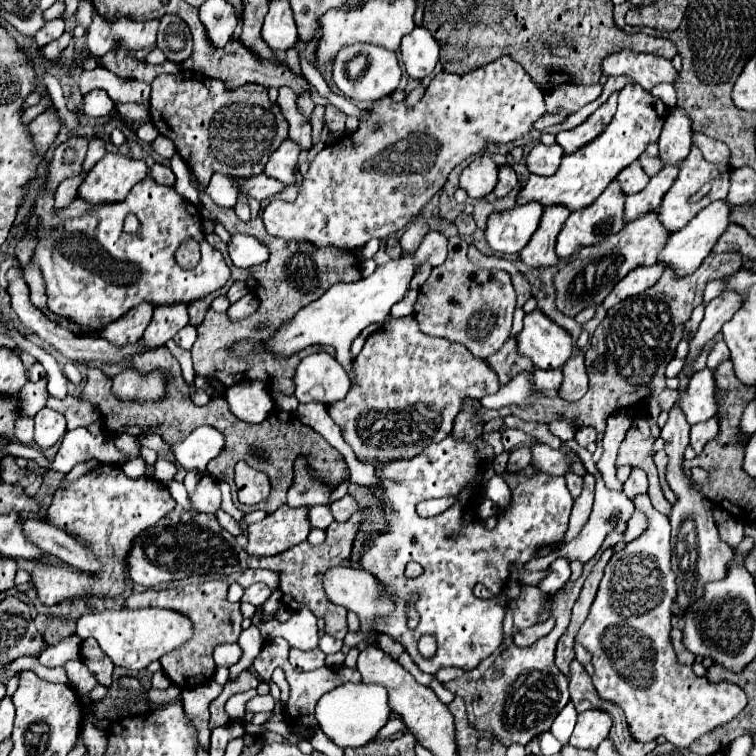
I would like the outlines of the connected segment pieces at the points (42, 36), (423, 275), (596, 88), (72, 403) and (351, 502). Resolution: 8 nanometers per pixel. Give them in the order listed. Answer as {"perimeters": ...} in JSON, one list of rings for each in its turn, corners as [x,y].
{"perimeters":[[[[61,19],[47,21],[47,25],[45,25],[37,35],[35,35],[35,43],[37,43],[39,47],[45,47],[47,43],[59,39],[59,37],[63,35],[63,31],[65,31],[65,23],[63,23]]],[[[423,265],[421,269],[417,269],[417,273],[415,273],[415,277],[413,277],[413,281],[411,281],[411,289],[415,289],[415,291],[419,291],[421,289],[421,285],[427,281],[427,277],[429,277],[429,273],[431,273],[431,267],[429,265]]],[[[601,83],[583,87],[583,85],[573,85],[573,87],[559,87],[557,91],[549,91],[545,95],[545,105],[547,111],[557,111],[557,109],[565,109],[569,113],[579,111],[583,105],[595,101],[603,91]]],[[[47,397],[47,407],[59,411],[61,415],[65,415],[67,419],[67,429],[77,429],[77,427],[87,427],[89,423],[93,423],[95,419],[101,417],[99,409],[87,401],[79,401],[75,397],[63,397],[63,399],[55,399],[55,397]]],[[[345,495],[343,499],[339,499],[339,501],[335,501],[335,503],[331,505],[331,513],[333,513],[335,521],[339,521],[339,523],[347,521],[355,511],[357,511],[357,503],[355,503],[355,499],[349,497],[349,495]]]]}

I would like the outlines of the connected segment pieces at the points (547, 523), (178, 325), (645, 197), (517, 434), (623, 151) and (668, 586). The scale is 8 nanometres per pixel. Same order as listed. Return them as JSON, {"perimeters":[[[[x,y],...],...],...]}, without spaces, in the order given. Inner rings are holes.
{"perimeters":[[[[449,435],[449,437],[445,437],[445,439],[439,441],[439,443],[431,443],[429,449],[425,449],[425,453],[419,453],[419,455],[409,457],[409,459],[397,459],[397,461],[391,461],[391,463],[387,463],[383,469],[377,469],[377,471],[375,471],[379,483],[373,485],[371,491],[373,491],[375,497],[379,497],[379,499],[383,501],[383,509],[385,509],[385,511],[383,511],[383,517],[385,517],[385,523],[387,523],[387,531],[383,531],[381,535],[371,535],[371,537],[367,539],[367,543],[365,543],[365,547],[363,547],[361,555],[359,555],[359,565],[361,565],[363,571],[371,573],[371,575],[381,583],[381,585],[385,585],[385,587],[389,585],[389,587],[393,589],[393,595],[391,595],[391,597],[393,597],[393,601],[395,601],[395,609],[393,609],[389,615],[385,615],[385,617],[377,617],[375,623],[373,623],[373,629],[375,629],[377,633],[385,633],[385,635],[389,635],[393,641],[399,641],[399,643],[403,645],[403,649],[411,655],[413,663],[415,663],[423,673],[431,673],[431,675],[433,675],[433,673],[437,673],[437,671],[443,669],[443,667],[461,667],[461,669],[465,669],[465,671],[471,671],[471,669],[475,669],[483,659],[487,659],[491,653],[495,653],[497,647],[499,647],[499,645],[503,643],[503,639],[505,639],[505,637],[503,637],[503,629],[501,629],[501,623],[503,623],[503,619],[505,619],[505,605],[501,605],[495,597],[497,597],[497,595],[507,587],[507,583],[509,583],[509,579],[511,579],[511,571],[513,571],[513,567],[517,565],[517,581],[519,581],[521,585],[533,585],[533,587],[537,587],[539,581],[545,579],[547,569],[545,569],[545,571],[537,571],[537,573],[529,573],[529,571],[525,571],[525,565],[527,565],[527,563],[537,555],[539,549],[543,549],[543,547],[555,547],[555,545],[559,545],[559,543],[565,539],[565,531],[567,531],[567,523],[569,523],[569,515],[571,515],[571,507],[573,507],[573,497],[571,497],[571,493],[569,493],[569,489],[567,489],[563,477],[553,477],[553,475],[547,475],[547,473],[533,473],[533,475],[507,473],[507,475],[503,475],[505,483],[507,483],[509,489],[511,489],[511,503],[509,503],[509,507],[497,511],[497,525],[495,525],[493,531],[487,531],[485,525],[479,523],[479,519],[473,519],[473,521],[469,521],[469,523],[463,523],[463,515],[465,515],[465,513],[473,513],[473,515],[477,517],[473,499],[471,499],[471,503],[461,503],[461,501],[457,501],[457,503],[455,503],[453,507],[449,507],[445,513],[435,515],[435,517],[429,517],[429,519],[423,519],[423,517],[417,515],[415,507],[417,507],[419,501],[433,499],[433,497],[459,497],[459,493],[461,493],[463,489],[467,489],[469,485],[473,485],[473,481],[477,479],[477,475],[479,475],[481,469],[483,469],[483,463],[481,463],[481,459],[479,459],[479,447],[473,445],[473,443],[467,443],[467,441],[457,441],[457,439],[453,439],[453,437]],[[409,561],[417,561],[417,563],[423,567],[423,573],[421,573],[419,577],[415,577],[415,579],[407,579],[407,577],[403,575],[403,569],[405,569],[405,565],[407,565]],[[477,583],[481,583],[481,585],[484,585],[489,589],[489,592],[492,594],[490,599],[487,599],[487,601],[481,601],[481,599],[477,599],[477,597],[473,595],[473,587],[475,587]],[[409,593],[417,593],[417,595],[419,595],[417,611],[419,611],[419,615],[421,615],[421,623],[419,623],[417,629],[409,629],[409,627],[407,627],[407,619],[405,619],[405,599],[409,597]],[[423,633],[431,633],[431,635],[435,635],[435,637],[437,637],[437,645],[439,645],[437,655],[435,655],[433,659],[429,659],[429,661],[425,661],[425,659],[419,655],[419,651],[417,651],[417,641],[419,641],[419,637],[421,637]]],[[[171,305],[171,307],[161,307],[155,309],[153,319],[149,327],[145,329],[141,337],[141,347],[145,351],[163,347],[169,339],[175,337],[179,329],[183,329],[189,323],[187,317],[187,305]]],[[[679,165],[677,167],[663,167],[651,181],[649,185],[635,195],[629,195],[625,199],[625,223],[637,219],[639,215],[657,211],[661,205],[663,195],[667,193],[667,189],[673,185],[675,177],[679,173]]],[[[505,429],[502,432],[502,443],[506,451],[509,451],[519,444],[531,445],[536,442],[538,440],[521,430]]],[[[627,85],[619,93],[617,113],[613,121],[607,125],[605,133],[601,133],[589,145],[581,147],[577,153],[563,157],[561,167],[553,177],[529,175],[527,183],[517,195],[517,203],[525,205],[531,201],[537,201],[543,205],[543,209],[553,205],[563,205],[571,213],[589,207],[605,191],[605,187],[645,151],[645,145],[649,141],[657,141],[667,113],[669,113],[669,107],[665,107],[659,99],[653,99],[649,91],[641,89],[641,85]]],[[[637,497],[635,503],[649,517],[649,527],[641,537],[637,537],[637,541],[631,541],[621,551],[613,553],[591,605],[591,613],[577,633],[577,643],[593,653],[593,685],[601,699],[613,701],[623,709],[629,733],[635,741],[647,743],[657,737],[667,737],[667,741],[677,747],[689,747],[701,735],[737,717],[747,705],[747,697],[745,691],[733,683],[709,683],[707,677],[695,677],[691,665],[679,665],[669,641],[671,605],[677,595],[675,575],[669,563],[671,525],[665,515],[653,509],[649,497]]]]}

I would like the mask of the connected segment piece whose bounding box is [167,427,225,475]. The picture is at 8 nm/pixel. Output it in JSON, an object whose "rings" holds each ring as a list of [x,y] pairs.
{"rings":[[[197,427],[185,441],[181,443],[167,443],[169,449],[173,449],[175,461],[183,469],[199,469],[203,475],[208,475],[207,463],[215,459],[223,447],[225,437],[221,431],[215,431],[213,427]]]}

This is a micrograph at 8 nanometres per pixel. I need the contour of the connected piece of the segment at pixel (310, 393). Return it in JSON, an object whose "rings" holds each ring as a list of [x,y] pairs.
{"rings":[[[327,353],[307,355],[295,373],[295,397],[299,403],[333,403],[347,395],[351,379],[335,357]]]}

